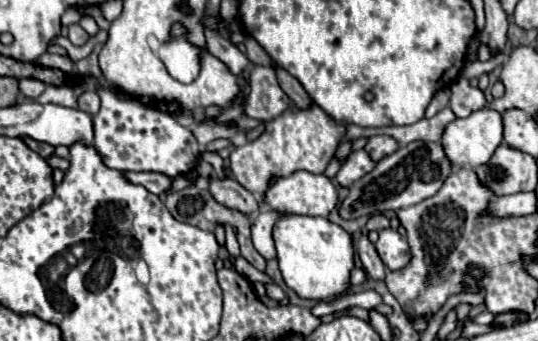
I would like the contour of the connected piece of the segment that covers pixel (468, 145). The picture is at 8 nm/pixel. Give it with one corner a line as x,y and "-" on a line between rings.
487,107
471,113
465,119
455,119
451,125
447,125
441,139
443,147
447,149
447,157
451,157
451,163
455,167
465,167
465,165
477,167
487,163
501,141
503,141
503,117
499,111

